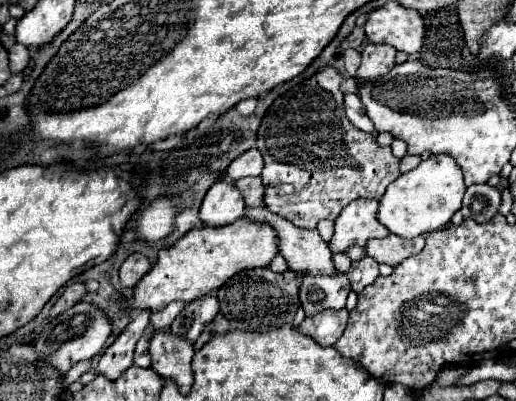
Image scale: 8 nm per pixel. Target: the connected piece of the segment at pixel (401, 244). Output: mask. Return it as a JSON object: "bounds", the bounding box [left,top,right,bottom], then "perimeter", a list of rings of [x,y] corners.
{"bounds":[364,235,424,267],"perimeter":[[[390,235],[386,239],[370,239],[364,249],[366,249],[366,255],[376,259],[378,263],[396,267],[404,259],[408,259],[424,249],[424,237],[404,239],[398,235]]]}

